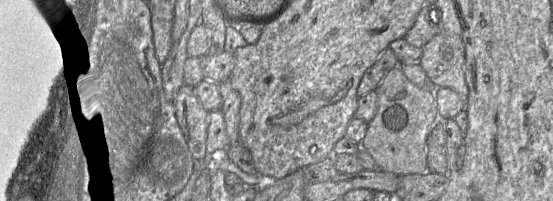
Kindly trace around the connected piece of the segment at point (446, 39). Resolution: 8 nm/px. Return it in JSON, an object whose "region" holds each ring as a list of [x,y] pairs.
{"region":[[[439,32],[424,47],[419,61],[427,77],[437,87],[450,88],[467,102],[465,45],[462,36]]]}

